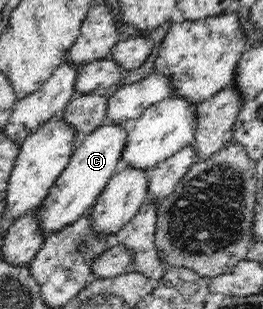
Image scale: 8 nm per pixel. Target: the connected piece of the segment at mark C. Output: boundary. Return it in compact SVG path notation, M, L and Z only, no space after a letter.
M133 121L125 124L107 122L101 124L91 133L84 135L80 145L73 151L65 171L57 177L53 188L49 191L47 199L40 206L39 227L42 233L51 233L68 226L73 220L79 219L81 214L93 208L101 193L105 190L108 181L114 176L121 166L123 151L127 145L128 129Z

